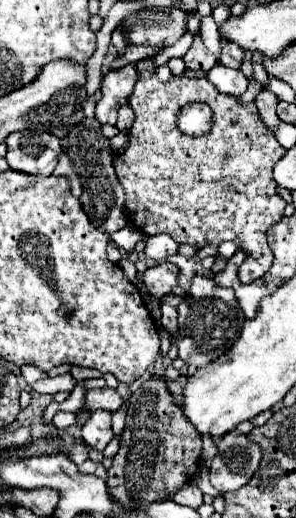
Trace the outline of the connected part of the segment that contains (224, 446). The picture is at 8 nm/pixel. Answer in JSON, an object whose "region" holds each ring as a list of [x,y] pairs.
{"region":[[[231,431],[221,437],[217,449],[219,451],[209,469],[211,485],[219,493],[241,489],[259,467],[261,447],[249,441],[247,435]]]}

